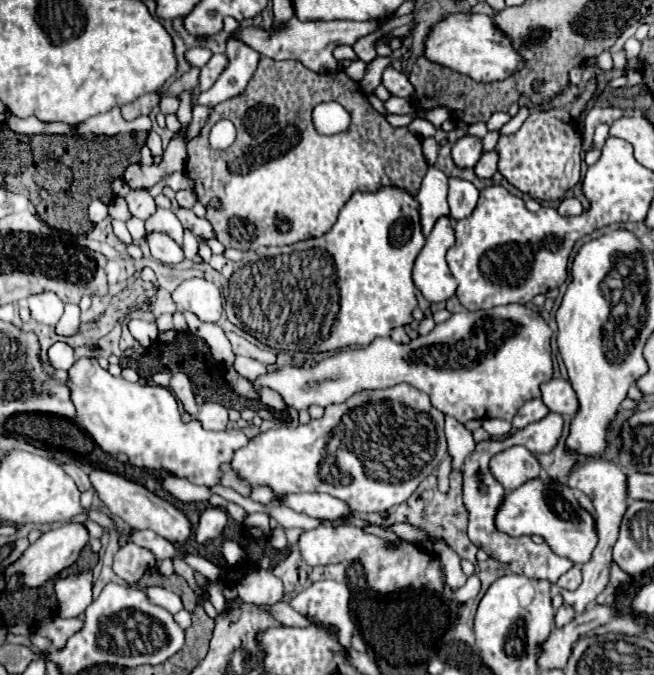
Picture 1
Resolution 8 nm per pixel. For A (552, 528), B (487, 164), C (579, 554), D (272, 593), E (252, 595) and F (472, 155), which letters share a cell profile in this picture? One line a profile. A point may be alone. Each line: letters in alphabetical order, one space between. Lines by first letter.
A C
B
D E
F

